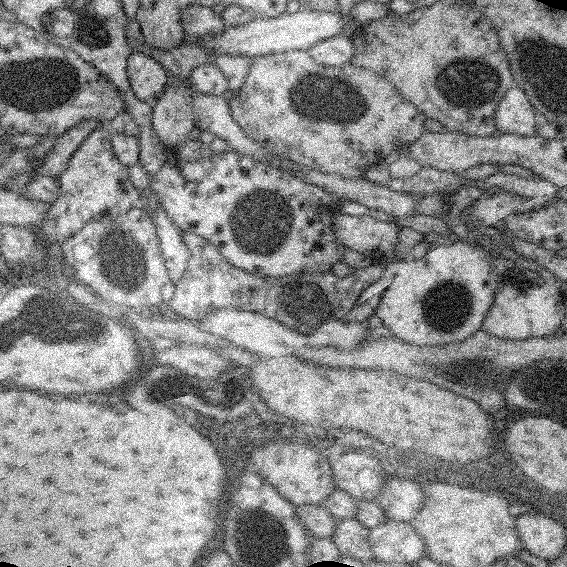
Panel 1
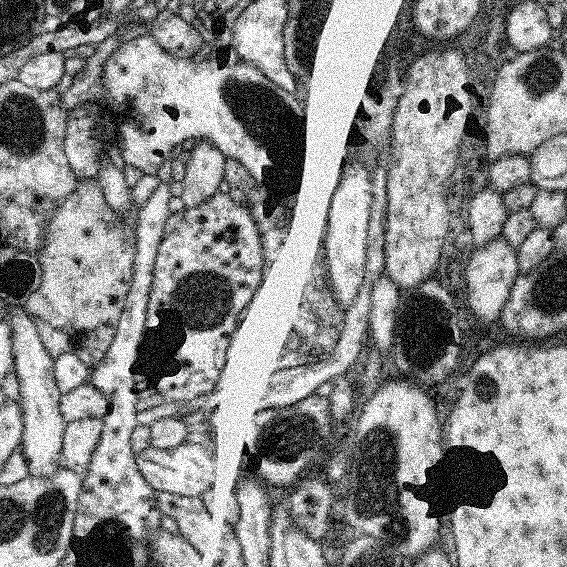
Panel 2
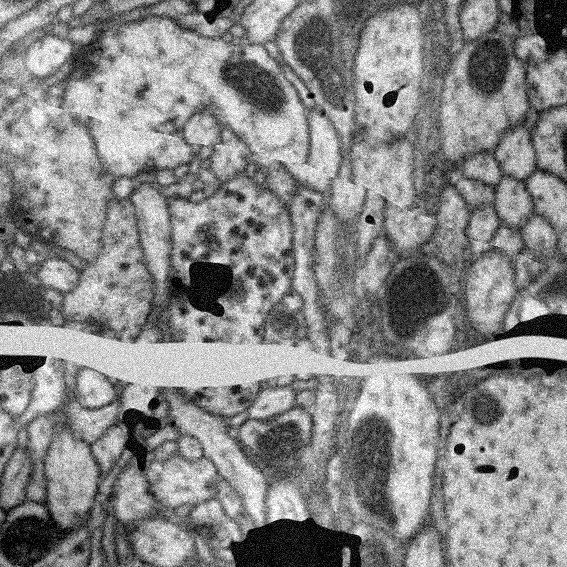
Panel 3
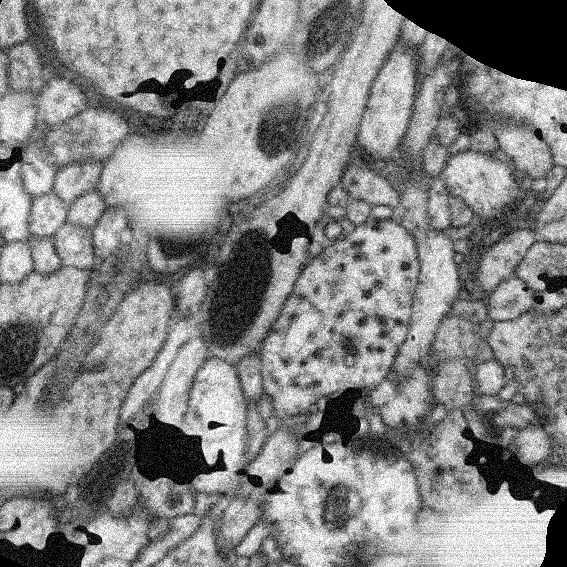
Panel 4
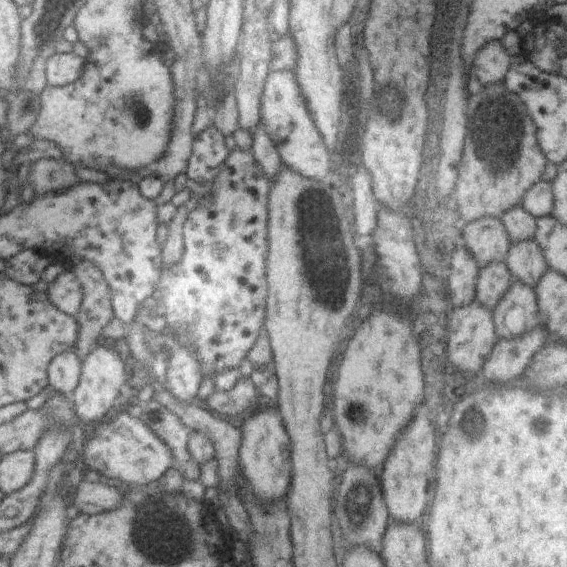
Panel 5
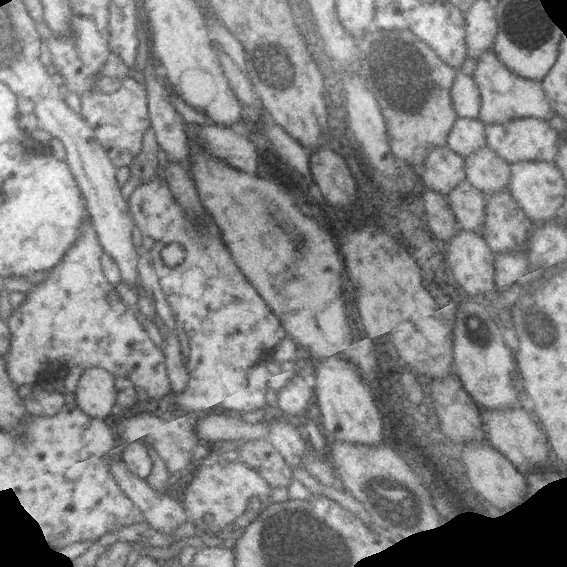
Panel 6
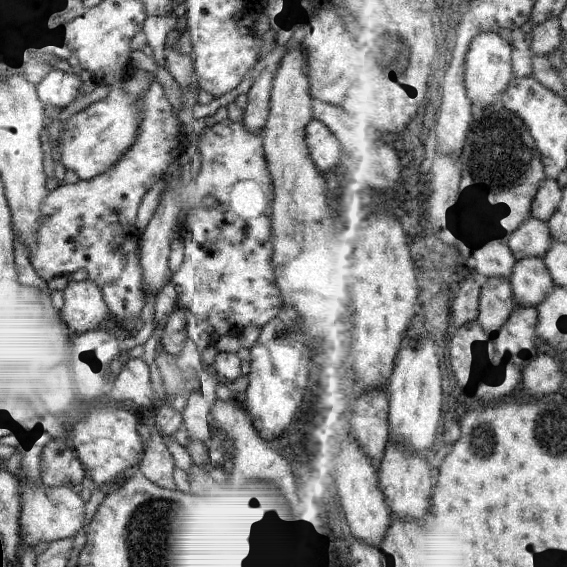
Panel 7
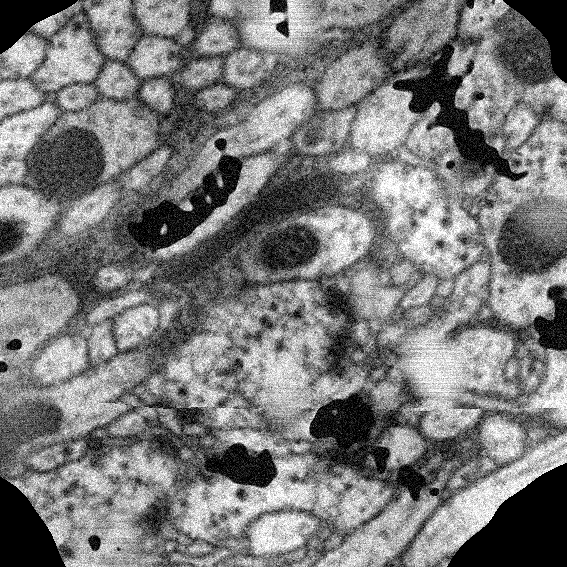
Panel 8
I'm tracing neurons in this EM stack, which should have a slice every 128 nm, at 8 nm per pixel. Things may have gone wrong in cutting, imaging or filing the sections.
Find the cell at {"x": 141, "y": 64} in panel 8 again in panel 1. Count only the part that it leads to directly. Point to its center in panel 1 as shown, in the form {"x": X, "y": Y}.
{"x": 348, "y": 535}

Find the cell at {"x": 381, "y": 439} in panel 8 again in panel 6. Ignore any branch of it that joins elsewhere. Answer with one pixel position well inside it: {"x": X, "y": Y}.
{"x": 96, "y": 395}

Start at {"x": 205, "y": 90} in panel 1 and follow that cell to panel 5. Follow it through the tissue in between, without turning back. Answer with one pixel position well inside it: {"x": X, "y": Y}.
{"x": 64, "y": 372}

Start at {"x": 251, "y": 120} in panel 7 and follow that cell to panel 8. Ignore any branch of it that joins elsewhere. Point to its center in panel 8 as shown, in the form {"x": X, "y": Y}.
{"x": 137, "y": 420}

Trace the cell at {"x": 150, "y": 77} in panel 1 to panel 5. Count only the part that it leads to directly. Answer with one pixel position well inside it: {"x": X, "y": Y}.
{"x": 103, "y": 372}

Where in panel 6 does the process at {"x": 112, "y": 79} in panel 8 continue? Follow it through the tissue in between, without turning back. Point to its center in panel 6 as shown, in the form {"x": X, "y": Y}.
{"x": 467, "y": 137}

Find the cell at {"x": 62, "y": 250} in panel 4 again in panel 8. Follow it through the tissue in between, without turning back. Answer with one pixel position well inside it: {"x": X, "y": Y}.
{"x": 159, "y": 91}

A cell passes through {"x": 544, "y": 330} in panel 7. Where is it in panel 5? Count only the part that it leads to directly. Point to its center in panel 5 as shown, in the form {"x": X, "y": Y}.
{"x": 562, "y": 311}

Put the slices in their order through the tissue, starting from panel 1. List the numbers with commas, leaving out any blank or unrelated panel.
1, 2, 3, 4, 5, 6, 7, 8

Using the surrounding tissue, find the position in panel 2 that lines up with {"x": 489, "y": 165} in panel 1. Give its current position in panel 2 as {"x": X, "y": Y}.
{"x": 100, "y": 86}

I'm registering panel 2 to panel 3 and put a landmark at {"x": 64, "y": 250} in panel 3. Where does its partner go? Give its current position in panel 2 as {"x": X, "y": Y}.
{"x": 33, "y": 253}

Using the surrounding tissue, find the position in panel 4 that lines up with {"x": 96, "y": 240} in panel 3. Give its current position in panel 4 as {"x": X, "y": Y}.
{"x": 450, "y": 404}

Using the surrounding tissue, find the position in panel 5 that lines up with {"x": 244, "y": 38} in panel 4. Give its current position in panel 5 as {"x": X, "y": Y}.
{"x": 426, "y": 487}

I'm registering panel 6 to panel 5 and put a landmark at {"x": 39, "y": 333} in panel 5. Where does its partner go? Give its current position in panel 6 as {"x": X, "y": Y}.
{"x": 83, "y": 448}

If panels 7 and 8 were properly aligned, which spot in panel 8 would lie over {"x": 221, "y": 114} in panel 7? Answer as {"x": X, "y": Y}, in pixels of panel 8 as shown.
{"x": 198, "y": 430}

